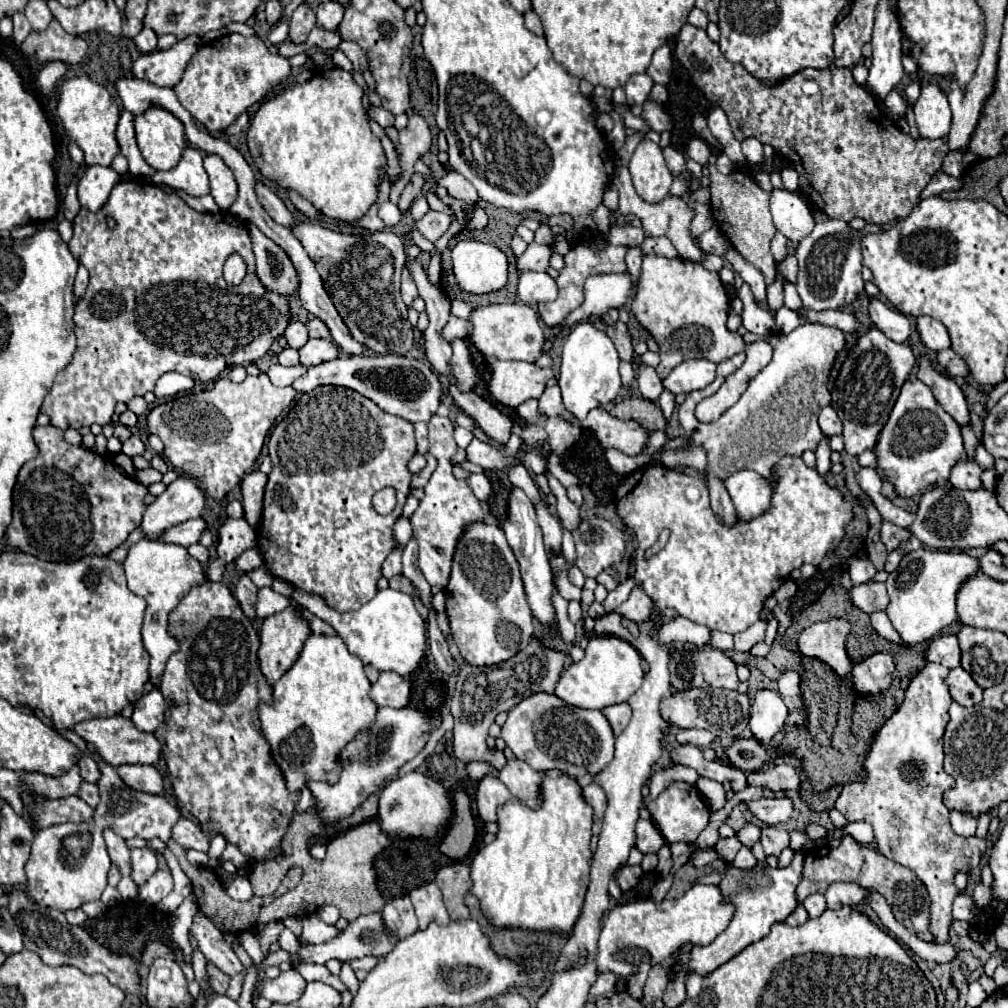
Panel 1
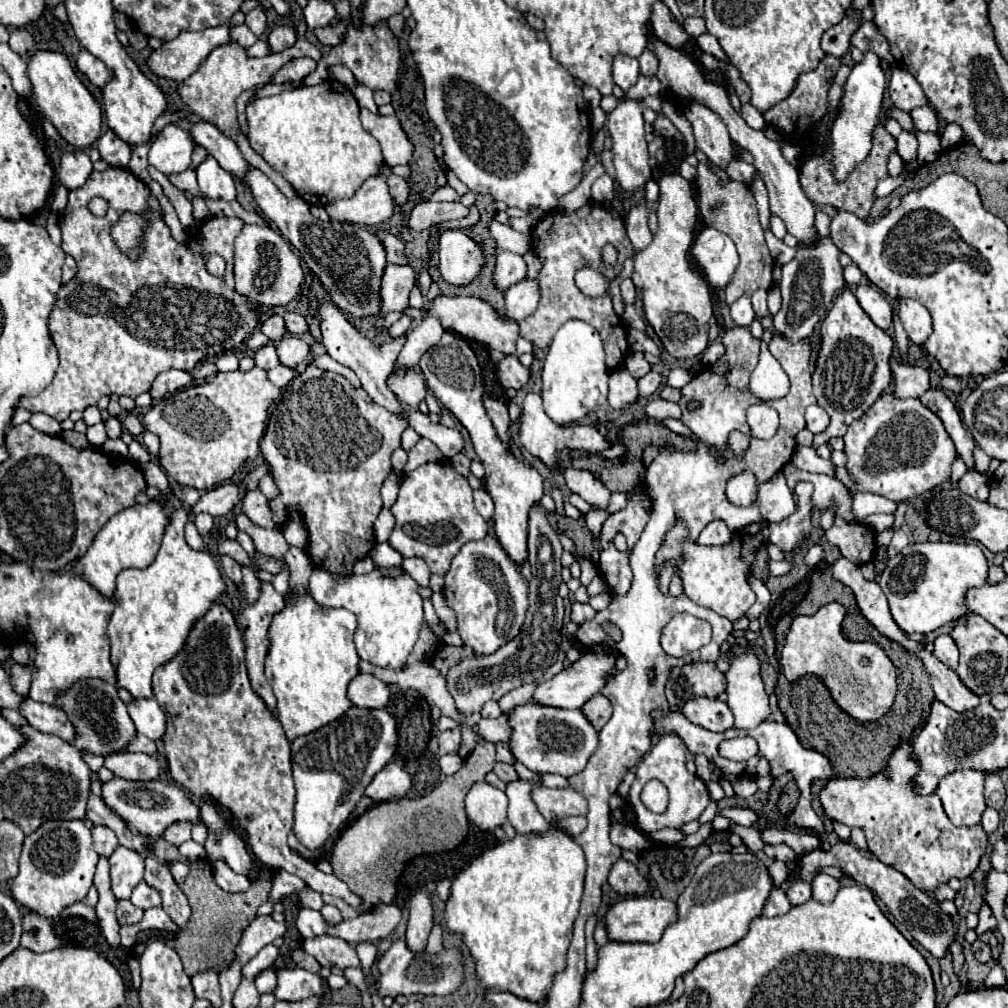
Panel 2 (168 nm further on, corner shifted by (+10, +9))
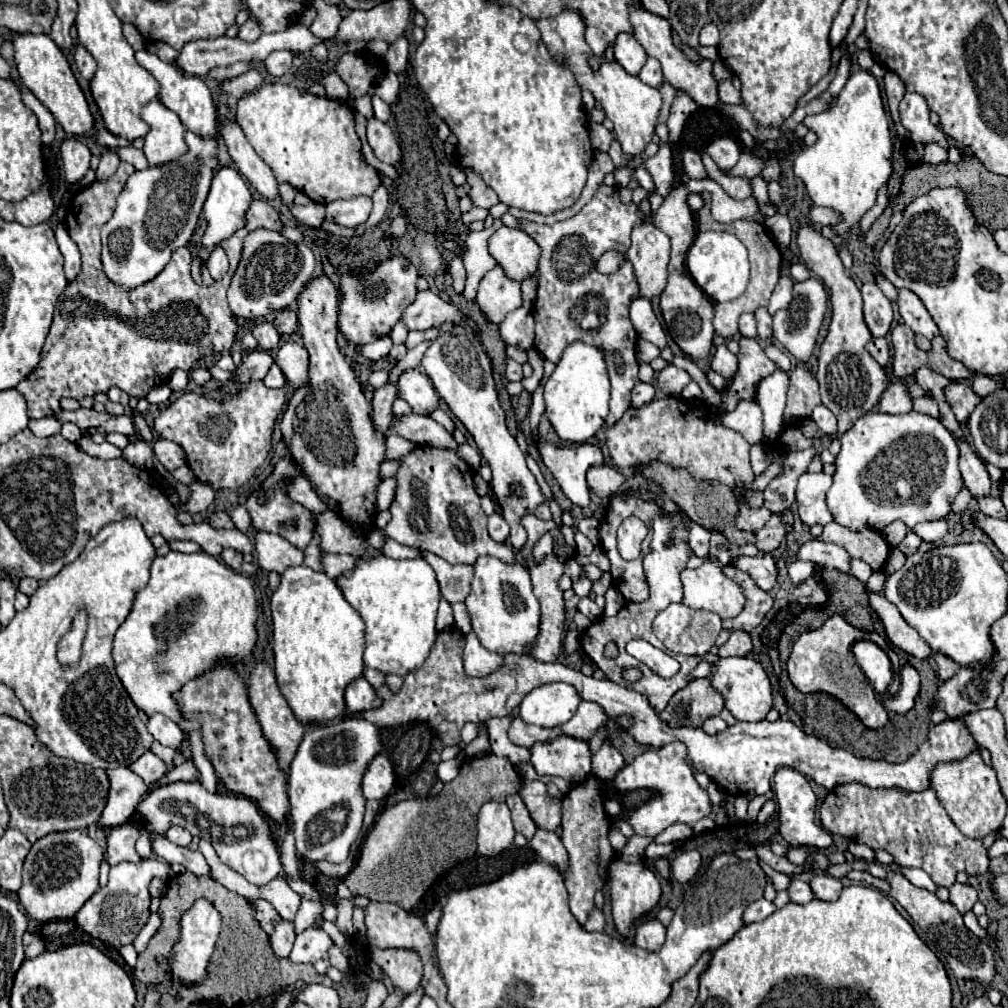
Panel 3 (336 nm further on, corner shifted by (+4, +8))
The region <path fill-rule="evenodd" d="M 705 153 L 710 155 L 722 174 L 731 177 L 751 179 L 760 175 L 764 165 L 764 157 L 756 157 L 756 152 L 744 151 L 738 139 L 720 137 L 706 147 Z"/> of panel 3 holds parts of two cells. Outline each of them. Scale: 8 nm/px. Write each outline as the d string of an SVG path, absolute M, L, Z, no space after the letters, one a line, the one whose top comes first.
M720 137L712 141L706 147L705 153L710 155L717 167L721 170L727 170L736 164L740 158L741 152L744 151L742 144L738 139L730 137Z
M743 151L736 164L727 170L721 170L724 175L731 177L743 177L743 179L751 179L760 175L762 166L764 165L764 157L756 157L756 152Z

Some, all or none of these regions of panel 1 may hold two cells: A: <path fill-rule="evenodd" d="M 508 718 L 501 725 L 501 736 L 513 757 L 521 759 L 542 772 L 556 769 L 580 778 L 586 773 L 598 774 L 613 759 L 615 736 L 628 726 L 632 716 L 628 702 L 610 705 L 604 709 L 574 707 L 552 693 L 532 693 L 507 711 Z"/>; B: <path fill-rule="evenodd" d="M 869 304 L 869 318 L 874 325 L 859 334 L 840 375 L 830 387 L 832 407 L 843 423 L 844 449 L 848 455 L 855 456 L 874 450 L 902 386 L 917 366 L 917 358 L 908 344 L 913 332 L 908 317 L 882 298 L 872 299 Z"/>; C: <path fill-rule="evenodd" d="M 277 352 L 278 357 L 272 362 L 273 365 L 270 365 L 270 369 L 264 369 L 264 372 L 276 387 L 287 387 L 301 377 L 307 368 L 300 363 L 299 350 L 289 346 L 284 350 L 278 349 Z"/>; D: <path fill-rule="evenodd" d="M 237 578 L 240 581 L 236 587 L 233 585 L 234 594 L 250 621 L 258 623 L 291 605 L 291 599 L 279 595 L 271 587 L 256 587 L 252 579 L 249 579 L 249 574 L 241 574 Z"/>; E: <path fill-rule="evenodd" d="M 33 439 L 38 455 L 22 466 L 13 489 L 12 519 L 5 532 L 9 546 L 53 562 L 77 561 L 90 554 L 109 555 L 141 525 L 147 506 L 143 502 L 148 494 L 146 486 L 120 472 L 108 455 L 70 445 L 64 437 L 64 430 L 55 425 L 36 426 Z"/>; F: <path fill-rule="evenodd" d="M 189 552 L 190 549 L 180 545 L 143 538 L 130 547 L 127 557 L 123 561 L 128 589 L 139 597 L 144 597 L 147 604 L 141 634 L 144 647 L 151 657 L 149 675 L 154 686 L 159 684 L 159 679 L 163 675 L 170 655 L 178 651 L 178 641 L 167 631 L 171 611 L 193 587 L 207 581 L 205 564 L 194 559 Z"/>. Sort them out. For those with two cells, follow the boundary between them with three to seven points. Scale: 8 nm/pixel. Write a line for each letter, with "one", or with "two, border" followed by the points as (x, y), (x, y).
A: two, border (601, 709), (608, 722), (615, 735)
B: two, border (873, 326), (879, 328), (896, 342), (907, 343)
C: two, border (275, 361), (285, 365), (301, 364)
D: two, border (259, 588), (255, 603), (255, 612), (259, 620)
E: one
F: one

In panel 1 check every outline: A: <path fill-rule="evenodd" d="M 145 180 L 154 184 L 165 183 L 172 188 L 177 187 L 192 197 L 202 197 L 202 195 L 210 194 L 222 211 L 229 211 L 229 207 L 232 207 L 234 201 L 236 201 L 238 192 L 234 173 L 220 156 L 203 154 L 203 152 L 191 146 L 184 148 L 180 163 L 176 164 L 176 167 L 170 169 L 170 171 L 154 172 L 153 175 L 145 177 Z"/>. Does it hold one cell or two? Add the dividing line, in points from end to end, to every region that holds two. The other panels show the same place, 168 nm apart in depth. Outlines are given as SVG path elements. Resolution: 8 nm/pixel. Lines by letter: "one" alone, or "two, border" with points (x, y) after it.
A: two, border (205, 154), (202, 158), (202, 165), (208, 177), (210, 193)

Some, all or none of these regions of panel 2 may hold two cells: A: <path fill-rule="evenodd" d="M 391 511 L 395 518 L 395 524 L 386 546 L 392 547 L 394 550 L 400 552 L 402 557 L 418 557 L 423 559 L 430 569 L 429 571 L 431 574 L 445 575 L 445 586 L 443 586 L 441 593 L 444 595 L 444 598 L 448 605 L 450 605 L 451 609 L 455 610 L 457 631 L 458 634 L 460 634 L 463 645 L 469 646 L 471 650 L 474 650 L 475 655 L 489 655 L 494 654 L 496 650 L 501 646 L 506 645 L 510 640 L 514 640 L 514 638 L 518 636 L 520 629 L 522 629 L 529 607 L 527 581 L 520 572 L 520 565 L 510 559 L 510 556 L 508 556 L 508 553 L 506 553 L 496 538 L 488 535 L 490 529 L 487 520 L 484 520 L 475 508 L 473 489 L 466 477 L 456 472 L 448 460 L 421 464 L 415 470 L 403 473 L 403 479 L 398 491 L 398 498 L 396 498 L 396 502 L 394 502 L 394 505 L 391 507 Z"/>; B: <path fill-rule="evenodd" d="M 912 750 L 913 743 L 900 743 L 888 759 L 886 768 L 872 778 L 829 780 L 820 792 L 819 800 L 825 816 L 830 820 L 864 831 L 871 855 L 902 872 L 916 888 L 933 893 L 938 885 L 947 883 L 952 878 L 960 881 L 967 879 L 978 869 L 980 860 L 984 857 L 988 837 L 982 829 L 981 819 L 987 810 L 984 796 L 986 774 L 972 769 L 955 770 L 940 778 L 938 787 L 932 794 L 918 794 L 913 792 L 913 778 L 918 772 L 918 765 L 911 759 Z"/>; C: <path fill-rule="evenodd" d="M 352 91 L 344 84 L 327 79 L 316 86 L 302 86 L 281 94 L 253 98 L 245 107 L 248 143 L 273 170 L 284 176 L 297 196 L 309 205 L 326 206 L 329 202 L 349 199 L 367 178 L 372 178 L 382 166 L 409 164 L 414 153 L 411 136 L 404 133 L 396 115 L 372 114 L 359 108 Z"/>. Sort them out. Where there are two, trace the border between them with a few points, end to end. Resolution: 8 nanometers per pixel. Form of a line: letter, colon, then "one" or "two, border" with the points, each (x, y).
A: two, border (487, 535), (481, 539), (468, 541), (455, 554), (445, 575)
B: two, border (934, 793), (941, 801), (945, 815), (955, 825), (966, 827), (980, 825)
C: two, border (361, 109), (358, 115), (361, 125), (378, 142), (385, 164)

